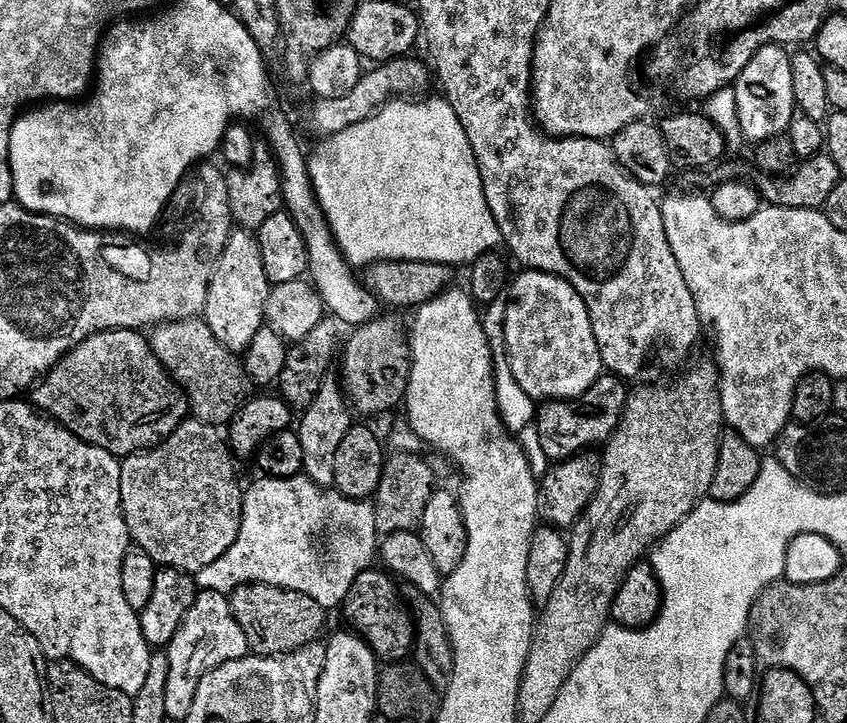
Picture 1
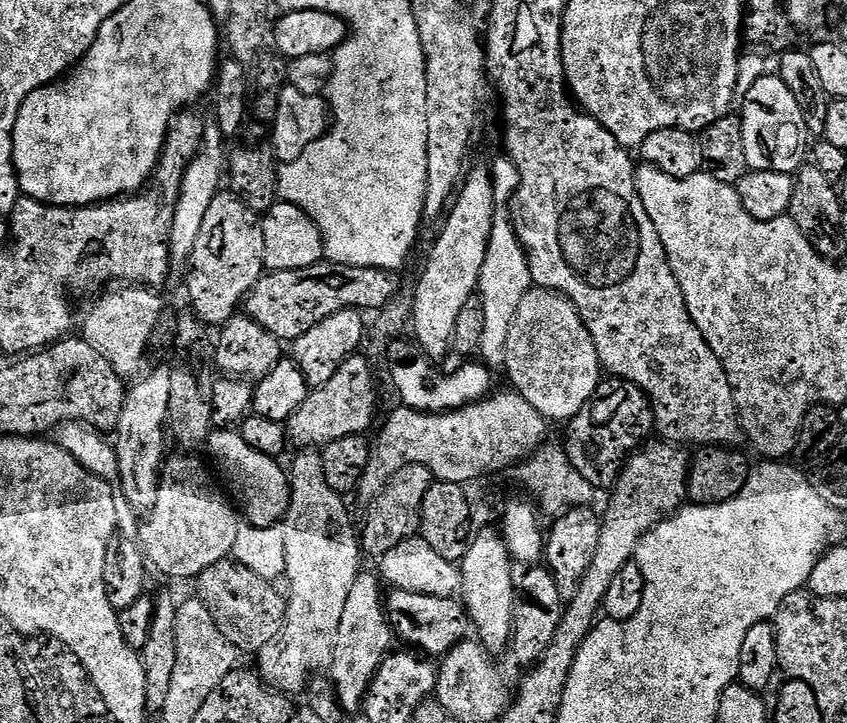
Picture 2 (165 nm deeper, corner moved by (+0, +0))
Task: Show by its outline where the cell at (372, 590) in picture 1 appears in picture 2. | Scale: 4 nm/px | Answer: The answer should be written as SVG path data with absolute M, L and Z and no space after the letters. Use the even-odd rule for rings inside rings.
M392 588L386 596L386 617L390 628L397 637L408 644L429 652L435 658L443 658L455 644L465 639L470 624L455 599L447 596L427 596L414 594L401 588Z

